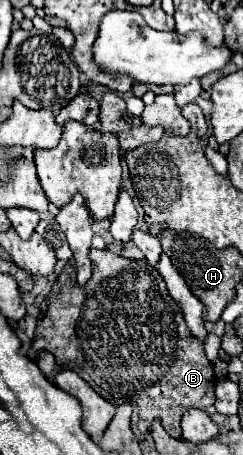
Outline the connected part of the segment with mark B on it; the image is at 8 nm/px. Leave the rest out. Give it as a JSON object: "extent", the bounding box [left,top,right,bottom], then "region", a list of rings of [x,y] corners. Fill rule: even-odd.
{"extent":[31,248,215,438],"region":[[[91,248],[89,252],[91,260],[93,260],[93,276],[91,280],[85,284],[85,286],[77,286],[75,282],[75,276],[73,276],[73,270],[69,266],[63,268],[63,272],[59,274],[57,282],[53,284],[49,296],[47,296],[47,310],[43,312],[43,318],[39,320],[37,328],[35,328],[35,338],[33,338],[33,346],[31,350],[33,352],[39,352],[39,350],[49,350],[55,360],[57,360],[57,366],[63,368],[63,370],[75,370],[99,396],[103,396],[105,400],[117,400],[117,402],[129,402],[133,406],[139,408],[139,430],[141,432],[147,432],[151,428],[151,422],[155,418],[161,418],[163,420],[163,428],[173,436],[173,438],[179,438],[181,436],[181,416],[189,410],[189,408],[209,408],[213,406],[215,402],[215,368],[213,364],[207,360],[205,356],[205,350],[203,350],[203,342],[201,340],[195,340],[195,336],[191,336],[189,328],[185,326],[185,320],[183,320],[183,312],[181,308],[175,304],[175,300],[171,300],[167,288],[165,288],[165,282],[163,278],[159,276],[159,272],[147,264],[145,260],[129,260],[129,258],[123,258],[123,256],[117,256],[113,254],[111,250],[103,248],[103,250],[95,250]],[[103,310],[103,314],[87,314],[87,312],[99,312]]]}

